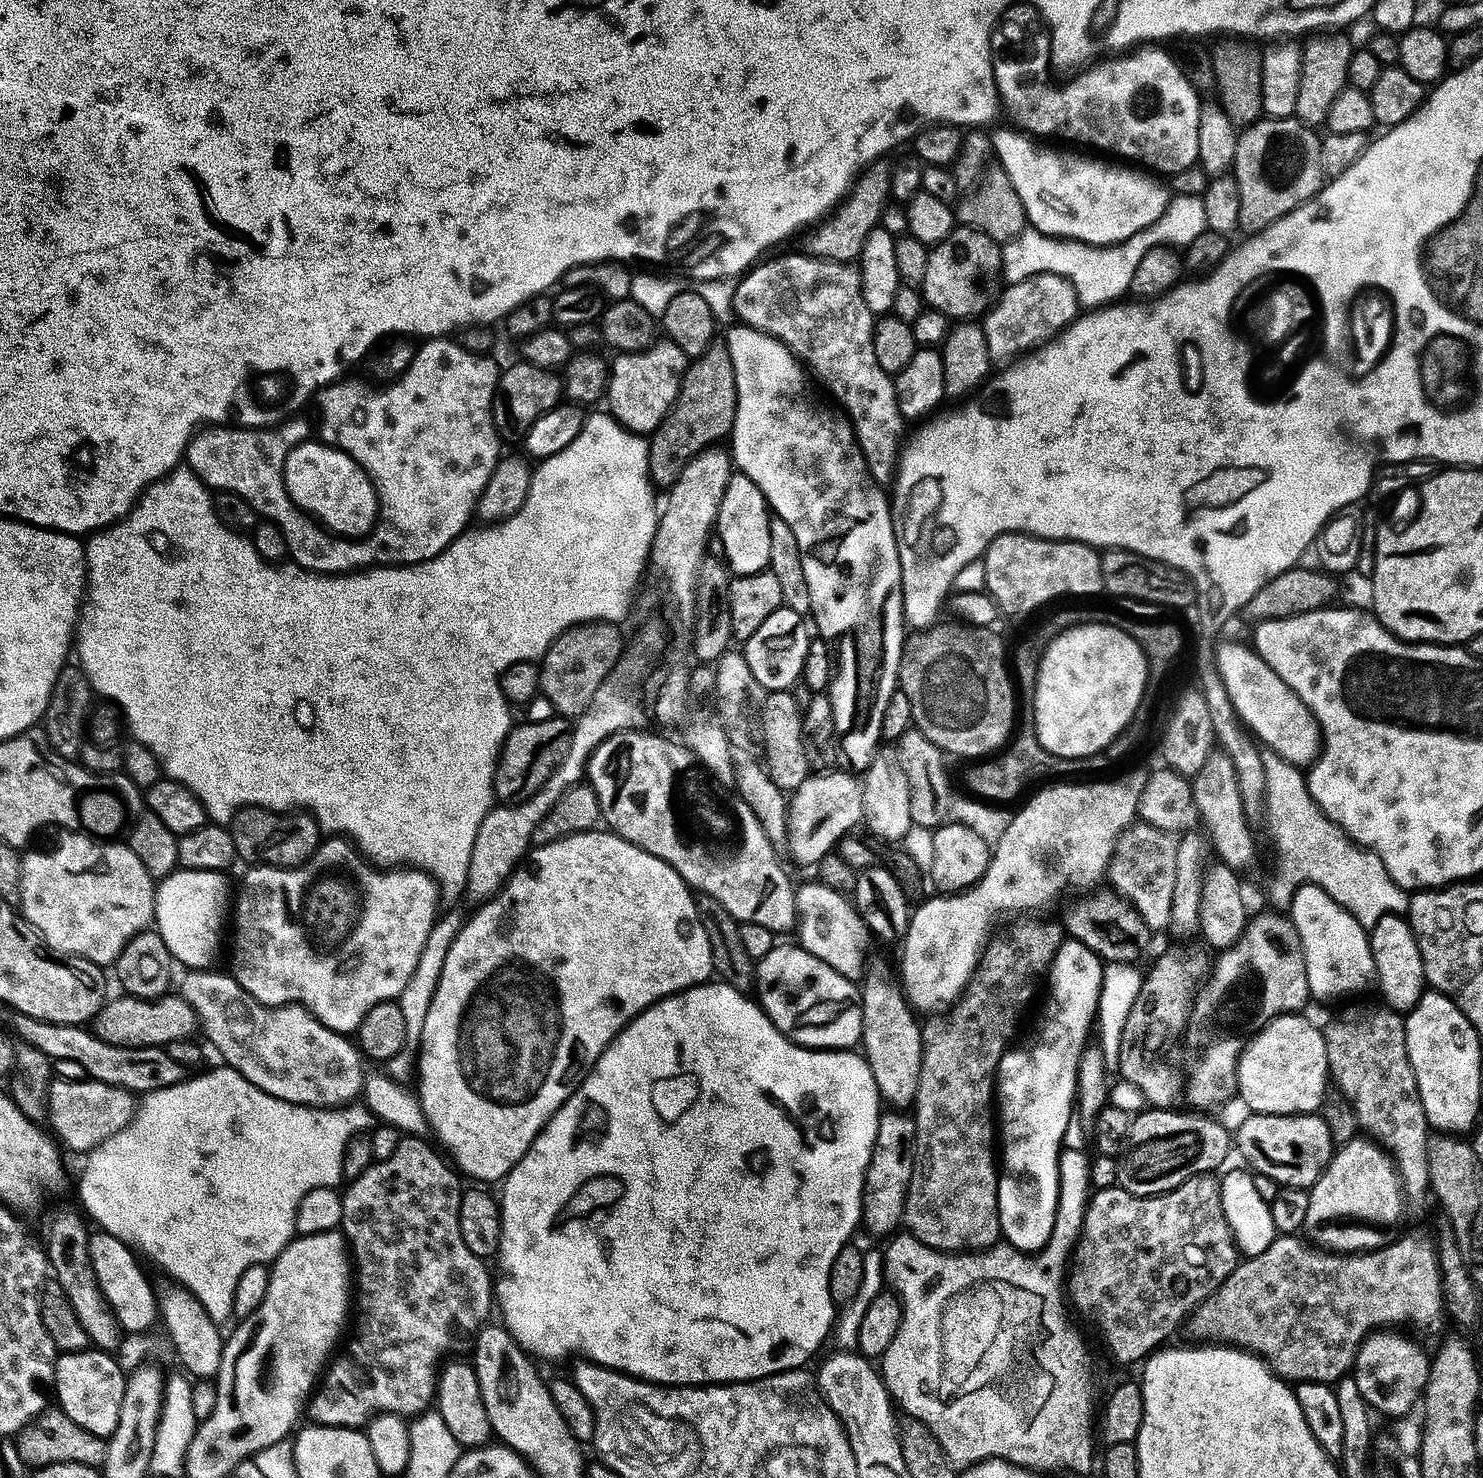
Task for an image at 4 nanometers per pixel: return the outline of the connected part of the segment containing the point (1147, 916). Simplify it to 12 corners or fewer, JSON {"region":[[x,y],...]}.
{"region":[[1140,822],[1108,878],[1148,928],[1172,924],[1178,843]]}

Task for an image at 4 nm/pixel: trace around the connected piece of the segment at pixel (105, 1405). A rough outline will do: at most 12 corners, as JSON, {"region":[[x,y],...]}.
{"region":[[69,1352],[54,1396],[82,1430],[118,1430],[128,1376],[115,1355]]}

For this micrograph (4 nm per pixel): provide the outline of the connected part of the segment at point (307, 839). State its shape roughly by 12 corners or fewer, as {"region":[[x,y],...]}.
{"region":[[244,808],[232,820],[246,864],[300,868],[322,843],[308,813]]}

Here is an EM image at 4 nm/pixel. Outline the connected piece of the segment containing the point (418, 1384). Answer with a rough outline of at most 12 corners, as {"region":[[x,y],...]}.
{"region":[[404,1138],[343,1193],[354,1324],[312,1424],[415,1418],[494,1312],[461,1177]]}

